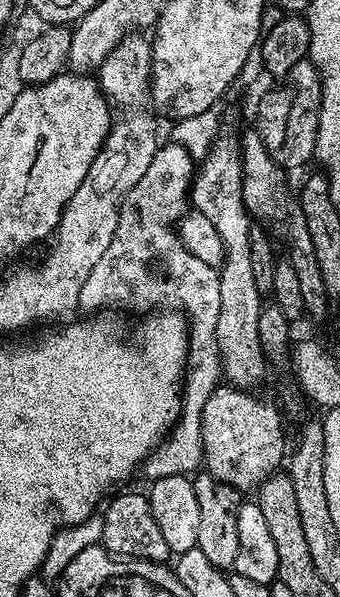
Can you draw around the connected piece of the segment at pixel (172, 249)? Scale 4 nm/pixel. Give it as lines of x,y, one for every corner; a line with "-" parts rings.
167,141
159,148
159,152
153,157
153,161
149,164
149,170
145,172
145,177
141,177
141,181
137,181
137,185
133,185
133,189
129,189
129,193
124,197
123,204
119,206
119,220
117,221
117,233
113,237
113,241
109,245
109,249
105,249
105,254
101,256
101,261
97,261
97,265
93,265
93,273
89,273
89,278
85,280
85,285
81,285
81,293
79,294
79,311
83,313
99,313
104,309
115,309
111,307
132,307
135,311
143,311
139,313
151,313
156,309
174,309
182,313
189,328
189,372
185,377
185,388
182,393
183,410
179,412
179,420
174,427
167,432
162,443
148,455
147,459
141,464
142,474
148,475
148,480
154,481
161,477
173,477
174,475
190,476
192,473
200,470
203,462
203,437
201,431
202,413
205,409
205,403
209,401
209,397
215,392
215,388
220,386
221,380
225,375
225,360
219,350
219,341
217,339
217,319
221,317
221,281
216,268
205,265
205,261
199,260
196,255
189,253
189,249
185,247
179,240
177,224
189,210
189,192
193,182
193,176
197,171
196,160
185,148
174,141

